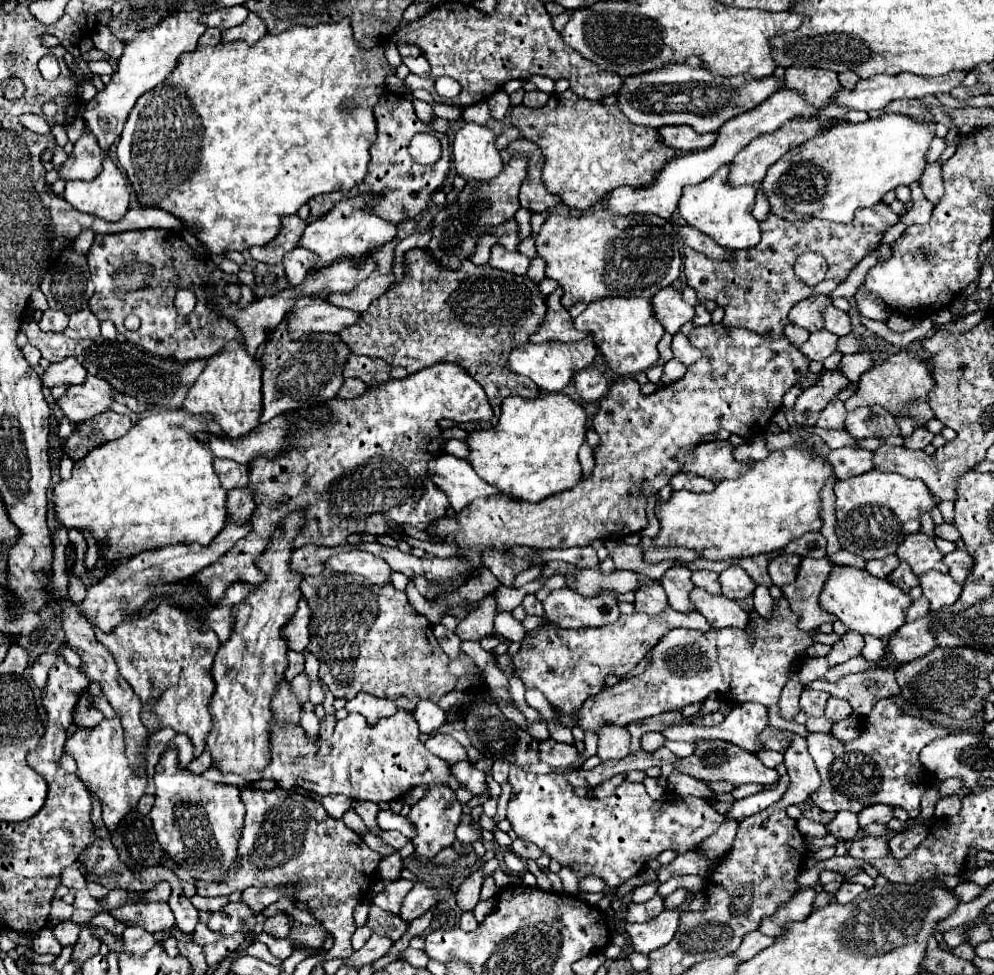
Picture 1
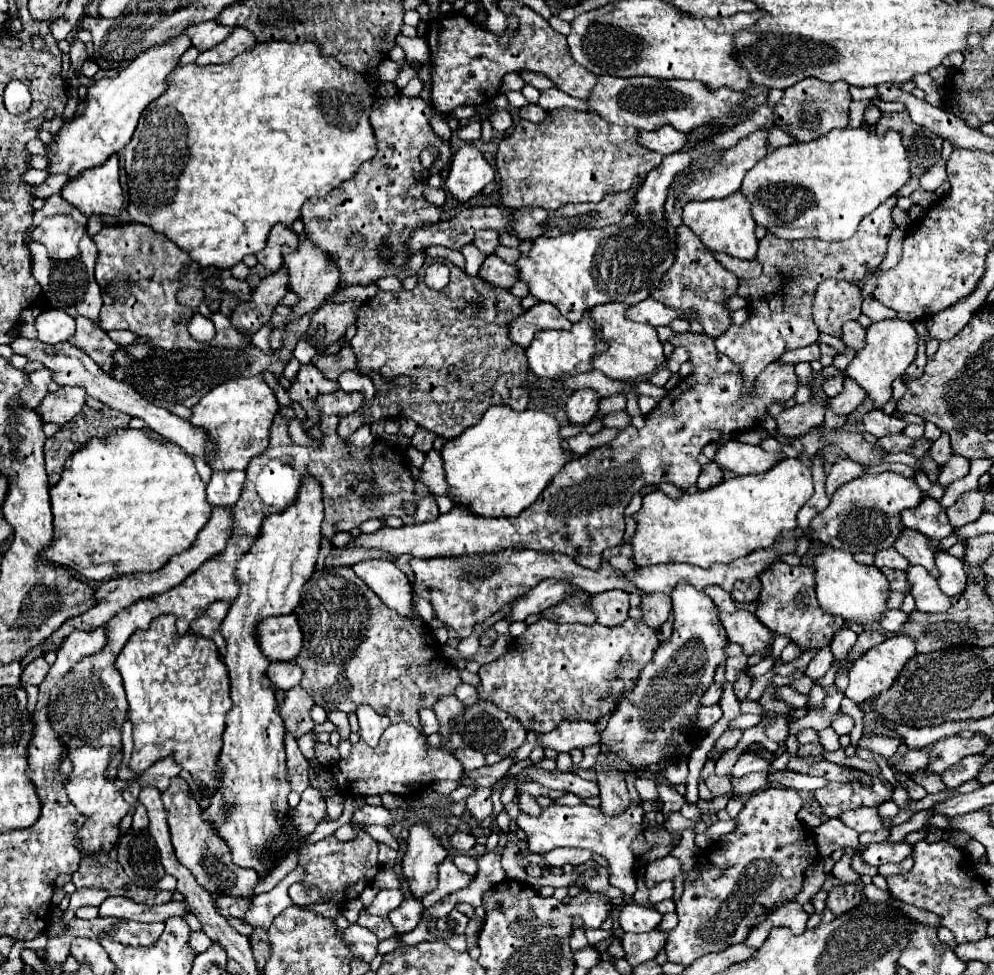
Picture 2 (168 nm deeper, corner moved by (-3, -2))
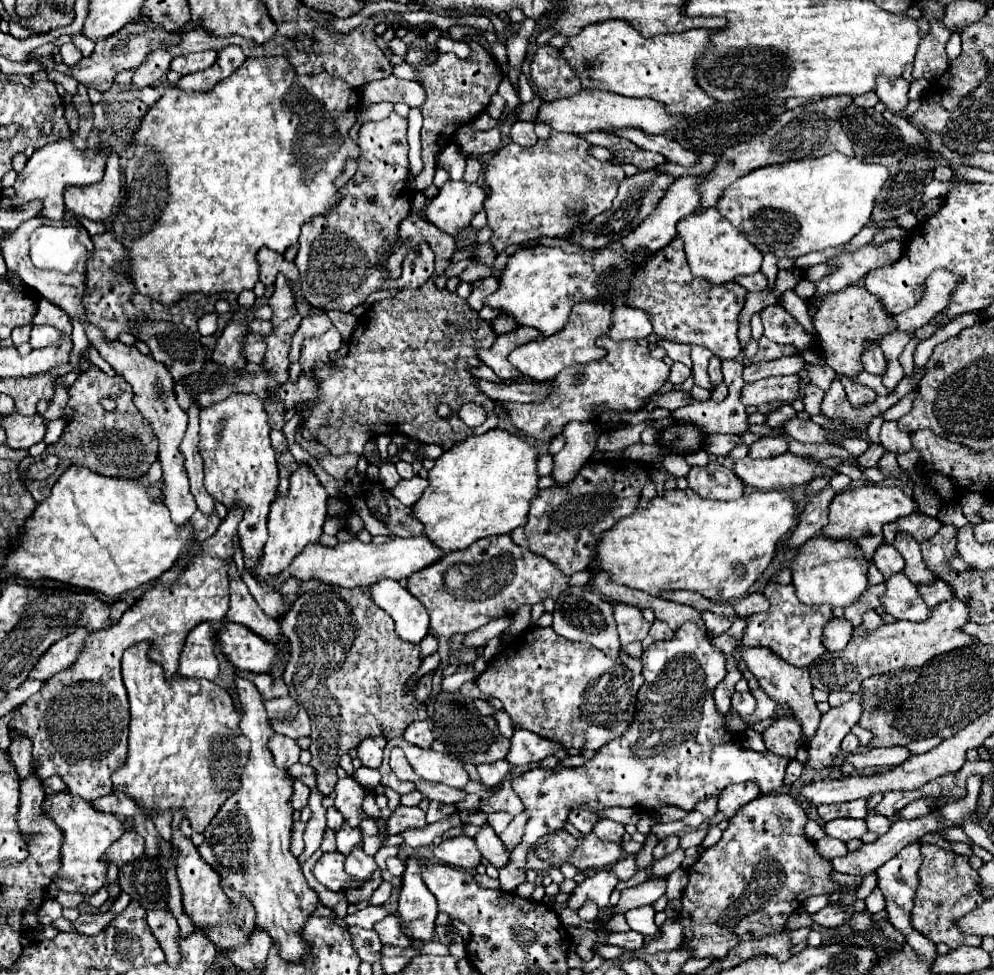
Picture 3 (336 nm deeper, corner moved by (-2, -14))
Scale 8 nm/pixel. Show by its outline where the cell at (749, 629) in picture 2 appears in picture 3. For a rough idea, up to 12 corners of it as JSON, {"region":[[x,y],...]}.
{"region":[[741,648],[761,688],[785,710],[815,736],[821,712],[807,668],[767,648]]}

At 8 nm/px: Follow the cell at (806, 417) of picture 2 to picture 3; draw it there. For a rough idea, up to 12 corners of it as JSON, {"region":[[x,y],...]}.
{"region":[[765,436],[749,446],[749,458],[787,452],[785,436]]}

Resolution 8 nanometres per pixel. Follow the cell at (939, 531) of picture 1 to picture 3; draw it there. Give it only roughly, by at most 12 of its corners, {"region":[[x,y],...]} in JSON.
{"region":[[911,514],[885,524],[883,540],[893,544],[897,532],[909,532],[917,542],[941,528],[937,518]]}

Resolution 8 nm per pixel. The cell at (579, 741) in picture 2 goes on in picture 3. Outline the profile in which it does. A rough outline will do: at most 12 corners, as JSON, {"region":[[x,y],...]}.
{"region":[[515,730],[507,762],[511,766],[541,762],[557,742],[527,730]]}

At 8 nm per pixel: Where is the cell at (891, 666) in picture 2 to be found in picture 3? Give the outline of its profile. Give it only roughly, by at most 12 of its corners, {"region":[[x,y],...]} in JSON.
{"region":[[857,694],[823,714],[803,768],[831,768],[841,740],[859,722]]}

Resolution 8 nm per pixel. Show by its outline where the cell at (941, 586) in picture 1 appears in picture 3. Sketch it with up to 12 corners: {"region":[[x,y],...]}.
{"region":[[903,574],[885,580],[881,606],[897,620],[923,622],[931,608]]}

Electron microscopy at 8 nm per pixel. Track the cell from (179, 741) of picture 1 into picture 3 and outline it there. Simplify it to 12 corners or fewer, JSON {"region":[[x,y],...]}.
{"region":[[125,794],[93,800],[95,810],[115,816],[143,814]]}

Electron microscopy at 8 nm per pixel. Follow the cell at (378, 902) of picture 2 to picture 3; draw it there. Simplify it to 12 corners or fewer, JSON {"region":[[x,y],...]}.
{"region":[[367,906],[347,914],[347,926],[373,928],[389,914],[385,906]]}

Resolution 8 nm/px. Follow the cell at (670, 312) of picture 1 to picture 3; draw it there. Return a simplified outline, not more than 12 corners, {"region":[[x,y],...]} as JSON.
{"region":[[615,308],[613,340],[647,338],[653,332],[645,312]]}

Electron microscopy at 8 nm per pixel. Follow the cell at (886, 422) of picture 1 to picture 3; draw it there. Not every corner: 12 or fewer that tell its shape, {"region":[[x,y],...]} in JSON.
{"region":[[883,422],[881,444],[889,452],[911,450],[909,434],[897,422]]}

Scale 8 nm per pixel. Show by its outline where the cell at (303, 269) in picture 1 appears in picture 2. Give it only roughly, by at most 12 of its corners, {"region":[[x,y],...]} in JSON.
{"region":[[288,270],[258,284],[232,314],[240,332],[254,334],[288,292]]}

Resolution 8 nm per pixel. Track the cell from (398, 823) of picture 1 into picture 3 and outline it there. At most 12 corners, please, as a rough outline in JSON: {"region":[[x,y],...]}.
{"region":[[343,824],[335,832],[337,850],[349,854],[363,836],[359,828]]}

